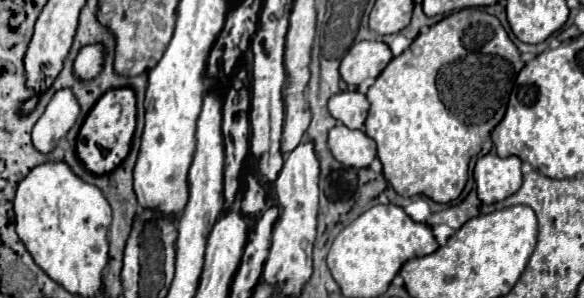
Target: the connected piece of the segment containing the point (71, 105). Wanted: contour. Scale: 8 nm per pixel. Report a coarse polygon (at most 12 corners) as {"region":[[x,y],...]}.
{"region":[[71,88],[53,94],[33,128],[33,146],[47,154],[79,116]]}

